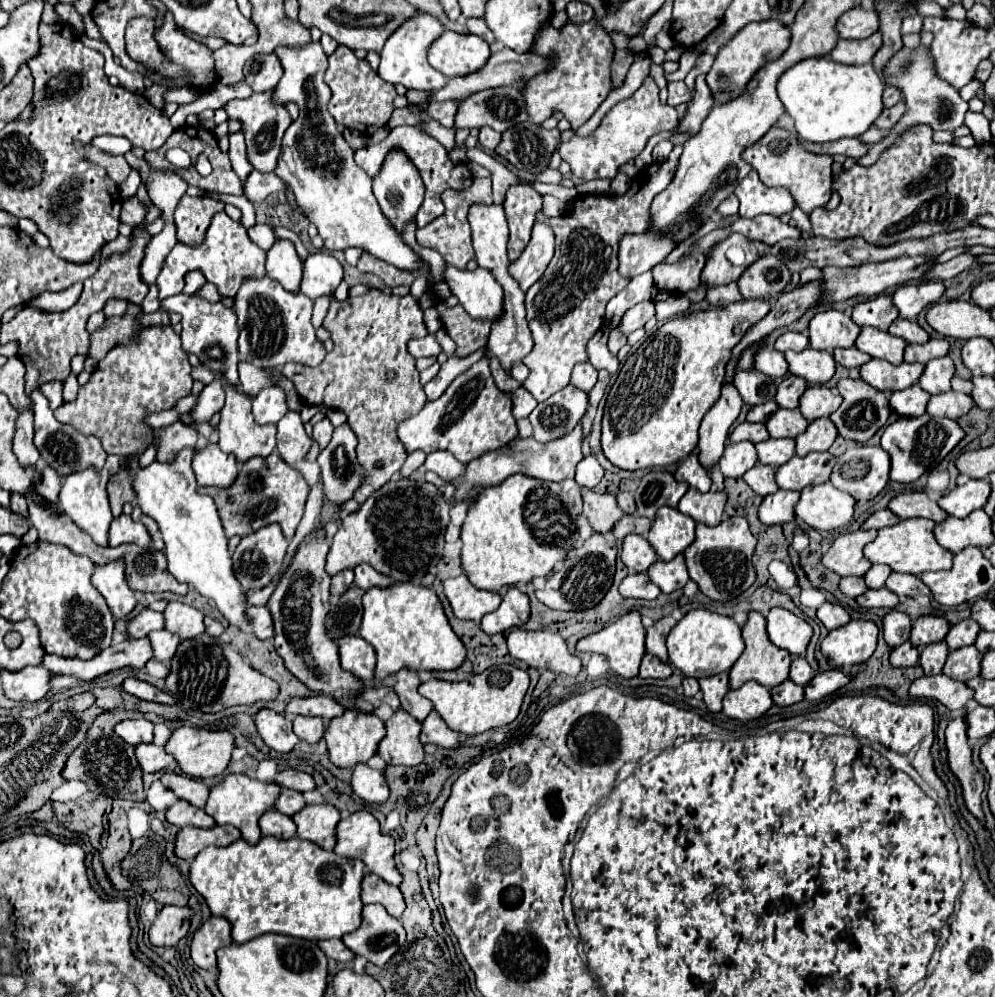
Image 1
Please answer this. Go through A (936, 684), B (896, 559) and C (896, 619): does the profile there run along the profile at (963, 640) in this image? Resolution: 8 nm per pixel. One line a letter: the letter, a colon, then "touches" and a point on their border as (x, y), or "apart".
A: apart
B: apart
C: apart

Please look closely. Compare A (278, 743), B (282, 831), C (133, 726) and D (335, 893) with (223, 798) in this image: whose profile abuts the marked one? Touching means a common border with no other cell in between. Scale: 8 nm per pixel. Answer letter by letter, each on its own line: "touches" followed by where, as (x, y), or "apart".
A: apart
B: touches (259, 820)
C: apart
D: touches (250, 843)

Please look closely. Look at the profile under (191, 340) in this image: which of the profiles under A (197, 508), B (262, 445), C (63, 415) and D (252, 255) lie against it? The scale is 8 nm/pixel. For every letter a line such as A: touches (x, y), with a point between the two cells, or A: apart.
A: apart
B: touches (226, 379)
C: touches (181, 346)
D: touches (171, 296)

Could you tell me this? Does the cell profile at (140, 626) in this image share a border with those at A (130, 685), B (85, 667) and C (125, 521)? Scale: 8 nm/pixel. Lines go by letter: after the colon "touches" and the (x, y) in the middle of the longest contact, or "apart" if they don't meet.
A: apart
B: touches (136, 637)
C: apart

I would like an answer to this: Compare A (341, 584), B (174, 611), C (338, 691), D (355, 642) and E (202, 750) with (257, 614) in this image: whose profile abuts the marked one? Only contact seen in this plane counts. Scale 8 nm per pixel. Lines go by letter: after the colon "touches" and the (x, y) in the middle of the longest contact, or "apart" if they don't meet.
A: apart
B: apart
C: touches (272, 621)
D: apart
E: apart

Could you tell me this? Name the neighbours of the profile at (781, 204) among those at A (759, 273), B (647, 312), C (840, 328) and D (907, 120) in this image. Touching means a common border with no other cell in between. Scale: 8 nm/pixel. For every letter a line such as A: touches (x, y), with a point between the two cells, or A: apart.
A: apart
B: apart
C: apart
D: apart

